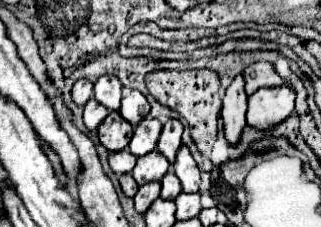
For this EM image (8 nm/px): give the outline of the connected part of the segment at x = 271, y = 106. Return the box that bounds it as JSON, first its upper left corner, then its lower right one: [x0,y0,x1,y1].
[247,83,295,131]

